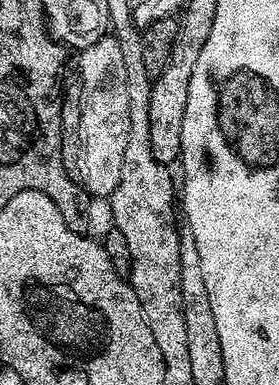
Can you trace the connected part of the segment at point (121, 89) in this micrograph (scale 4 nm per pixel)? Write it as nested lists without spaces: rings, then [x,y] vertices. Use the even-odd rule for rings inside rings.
[[[105,33],[101,39],[94,41],[94,45],[83,48],[79,52],[80,67],[78,66],[78,82],[80,85],[80,169],[79,182],[89,196],[104,195],[111,197],[118,185],[118,177],[122,177],[122,161],[126,157],[126,141],[130,137],[130,96],[126,93],[126,64],[122,61],[122,45],[118,45],[115,35]]]

